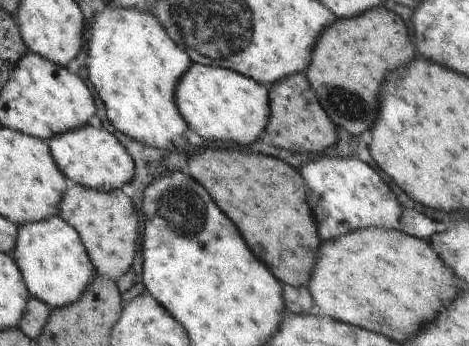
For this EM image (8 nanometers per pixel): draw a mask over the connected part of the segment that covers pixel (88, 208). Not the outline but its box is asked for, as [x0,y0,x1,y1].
[58,183,141,281]

